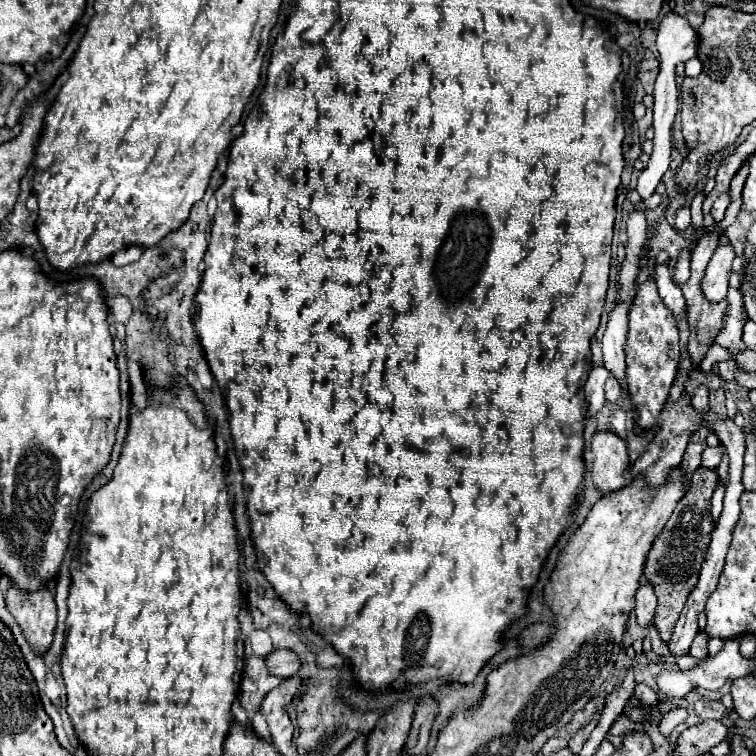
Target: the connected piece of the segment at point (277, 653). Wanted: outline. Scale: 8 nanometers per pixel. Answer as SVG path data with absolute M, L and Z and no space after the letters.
M272 650L264 660L268 666L268 672L272 672L274 676L280 676L280 678L294 676L302 664L298 660L298 656L290 650Z

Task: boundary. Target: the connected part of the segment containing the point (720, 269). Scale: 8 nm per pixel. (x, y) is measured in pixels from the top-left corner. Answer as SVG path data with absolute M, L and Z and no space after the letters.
M728 244L718 246L714 256L710 258L706 274L700 282L702 294L708 302L720 302L720 300L726 298L728 278L730 278L730 272L732 272L732 258L734 258L734 250Z

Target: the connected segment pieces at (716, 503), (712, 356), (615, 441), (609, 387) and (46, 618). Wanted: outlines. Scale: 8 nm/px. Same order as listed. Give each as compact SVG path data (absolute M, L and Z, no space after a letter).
M722 480L722 482L720 482L720 486L716 488L714 496L712 496L712 520L714 520L714 524L718 522L718 518L720 518L720 512L722 512L722 498L724 498L724 488L726 488L726 482Z
M713 344L708 349L704 358L704 362L701 362L700 369L704 372L710 372L714 363L730 360L732 359L730 357L730 354L726 351L726 349L722 348L717 344Z
M596 432L592 438L592 454L592 478L596 488L600 488L602 494L620 490L626 484L624 470L630 466L626 442L614 432Z
M616 378L606 380L606 400L616 404L620 400L620 382Z
M8 588L6 594L8 612L16 618L26 642L38 656L44 656L52 644L52 632L56 626L56 604L50 590L38 592L18 592L16 588Z

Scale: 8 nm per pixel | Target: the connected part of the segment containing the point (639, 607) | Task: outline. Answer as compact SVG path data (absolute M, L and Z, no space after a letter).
M642 580L640 588L636 592L636 610L634 610L636 622L642 630L652 626L654 612L656 612L656 596L652 592L652 586L646 580Z

